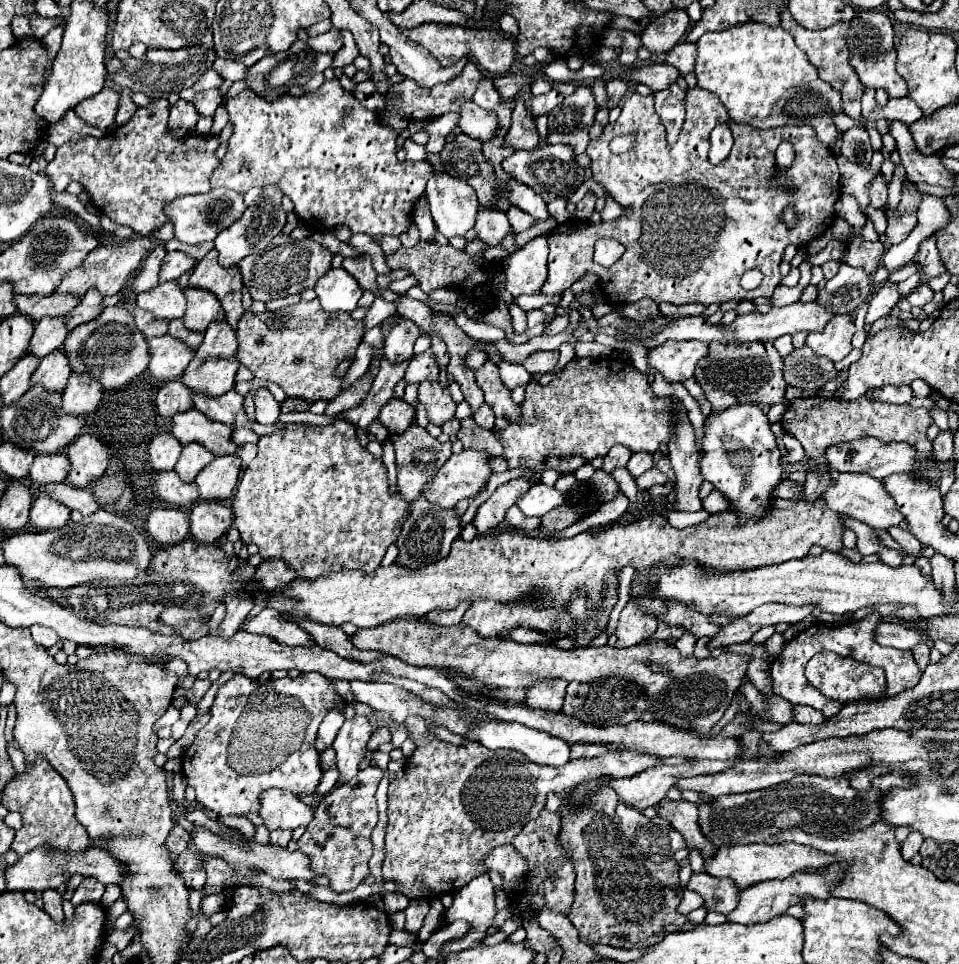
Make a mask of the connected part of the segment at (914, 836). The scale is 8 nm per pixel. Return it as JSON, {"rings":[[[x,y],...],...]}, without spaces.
{"rings":[[[910,832],[908,834],[908,838],[902,842],[902,846],[900,846],[900,854],[902,854],[902,858],[904,860],[910,860],[918,850],[920,850],[920,844],[922,844],[922,836],[918,834],[918,832]]]}

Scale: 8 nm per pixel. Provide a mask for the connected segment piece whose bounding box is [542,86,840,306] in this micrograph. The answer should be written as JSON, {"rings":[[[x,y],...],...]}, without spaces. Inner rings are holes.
{"rings":[[[694,86],[686,92],[686,120],[680,130],[680,136],[676,144],[670,148],[666,140],[666,128],[662,126],[656,110],[654,110],[654,98],[652,96],[640,96],[638,92],[624,98],[622,114],[614,124],[608,124],[604,128],[602,138],[590,140],[588,144],[588,156],[592,158],[592,174],[594,180],[600,182],[606,190],[610,190],[610,196],[626,206],[632,208],[632,214],[618,216],[616,220],[592,224],[592,222],[566,222],[554,228],[548,234],[548,280],[542,286],[544,294],[558,294],[568,290],[576,280],[582,276],[596,274],[602,280],[602,292],[610,302],[636,302],[640,298],[652,298],[656,302],[670,302],[670,304],[722,304],[730,300],[756,300],[756,298],[770,298],[774,288],[780,284],[782,276],[778,270],[778,264],[782,262],[782,254],[788,244],[804,246],[818,234],[822,234],[832,222],[834,222],[834,204],[840,198],[840,172],[836,166],[836,156],[830,152],[828,146],[824,146],[818,138],[812,126],[780,126],[776,130],[756,130],[752,126],[744,126],[738,122],[730,122],[728,112],[724,104],[708,90]],[[716,124],[728,124],[734,136],[732,154],[728,160],[724,160],[720,166],[712,166],[708,160],[710,152],[710,132]],[[634,134],[636,142],[634,146],[624,154],[612,154],[608,148],[608,142],[614,136]],[[780,142],[790,142],[796,150],[796,158],[790,168],[778,170],[776,168],[776,148]],[[782,186],[788,186],[790,190],[784,192]],[[786,204],[794,204],[796,208],[796,226],[788,228],[782,222],[782,210]],[[598,238],[614,238],[618,240],[626,252],[622,258],[610,266],[604,268],[592,260],[594,242]],[[758,268],[764,278],[762,284],[746,292],[740,286],[740,278],[746,270]]]}

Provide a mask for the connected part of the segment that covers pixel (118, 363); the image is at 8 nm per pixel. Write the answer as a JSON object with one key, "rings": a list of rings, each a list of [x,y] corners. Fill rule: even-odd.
{"rings":[[[118,306],[104,308],[104,312],[98,318],[70,330],[62,350],[66,352],[70,366],[76,374],[88,374],[100,380],[106,390],[122,388],[138,374],[142,374],[150,362],[148,340],[136,328],[132,314]]]}

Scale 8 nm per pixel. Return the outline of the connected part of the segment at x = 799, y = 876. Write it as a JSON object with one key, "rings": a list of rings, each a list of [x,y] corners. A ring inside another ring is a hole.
{"rings":[[[828,866],[828,870],[818,870],[818,872],[796,872],[792,876],[788,876],[788,880],[768,880],[768,882],[760,882],[756,886],[748,886],[744,890],[740,890],[740,898],[738,898],[738,906],[736,910],[732,910],[726,918],[728,922],[738,922],[738,924],[758,924],[758,922],[768,922],[776,916],[786,914],[788,906],[804,902],[806,896],[818,898],[818,900],[826,900],[830,898],[830,888],[838,884],[838,880],[844,874],[844,866]]]}

